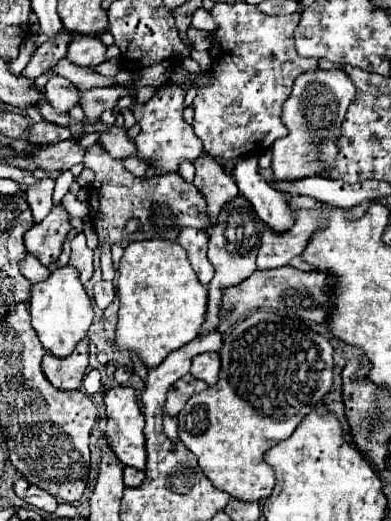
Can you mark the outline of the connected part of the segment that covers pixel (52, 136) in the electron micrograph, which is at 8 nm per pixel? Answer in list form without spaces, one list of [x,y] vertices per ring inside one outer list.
[[[40,120],[40,122],[30,126],[26,140],[30,140],[32,144],[56,144],[56,142],[62,142],[62,140],[68,140],[68,138],[70,138],[68,128]]]

